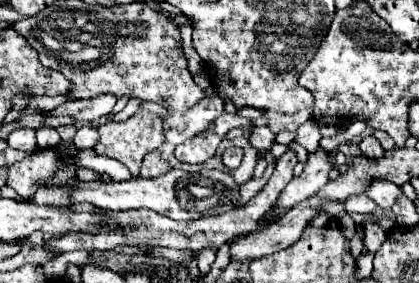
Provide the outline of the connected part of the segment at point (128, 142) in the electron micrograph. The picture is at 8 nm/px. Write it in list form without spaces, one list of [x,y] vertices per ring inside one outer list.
[[[139,110],[137,114],[133,114],[125,122],[107,122],[107,124],[99,126],[97,132],[99,132],[99,142],[93,146],[95,154],[103,154],[103,156],[109,156],[109,158],[115,158],[115,160],[123,162],[133,176],[139,176],[143,156],[157,150],[163,142],[161,118],[155,116],[149,110]]]

